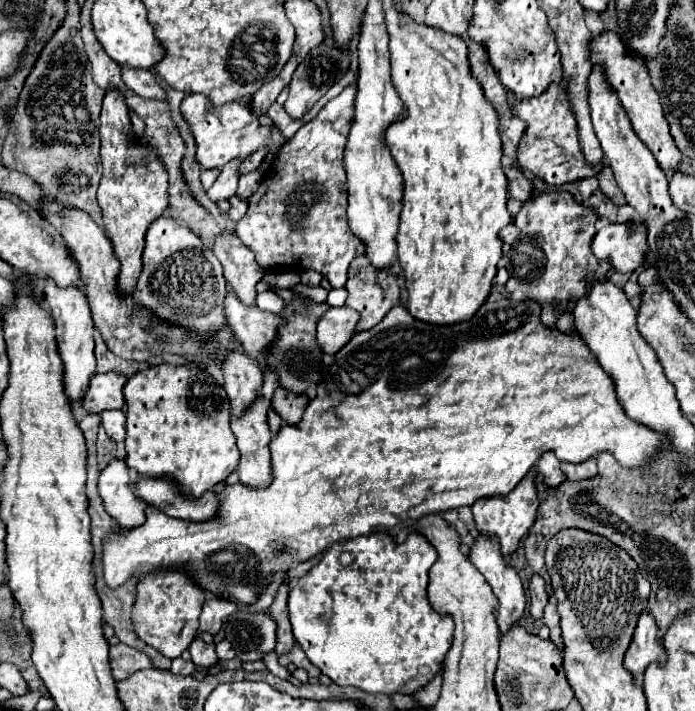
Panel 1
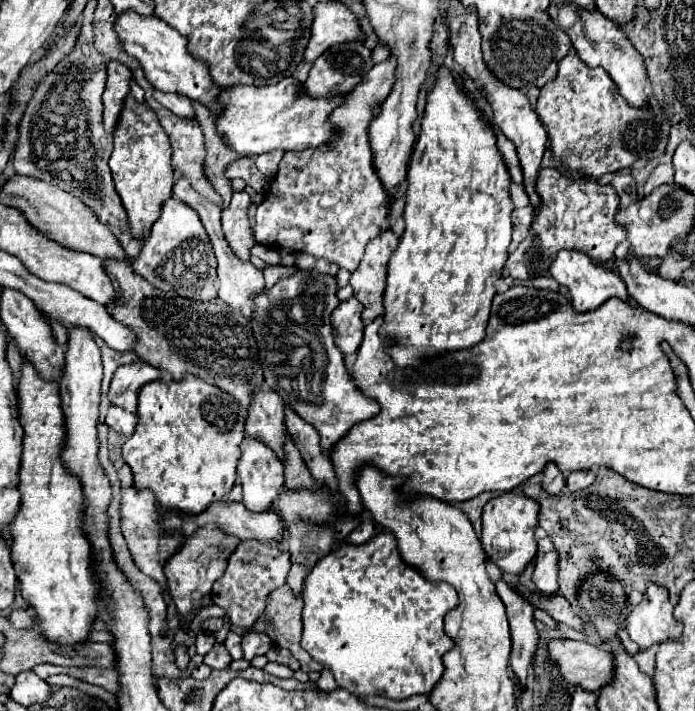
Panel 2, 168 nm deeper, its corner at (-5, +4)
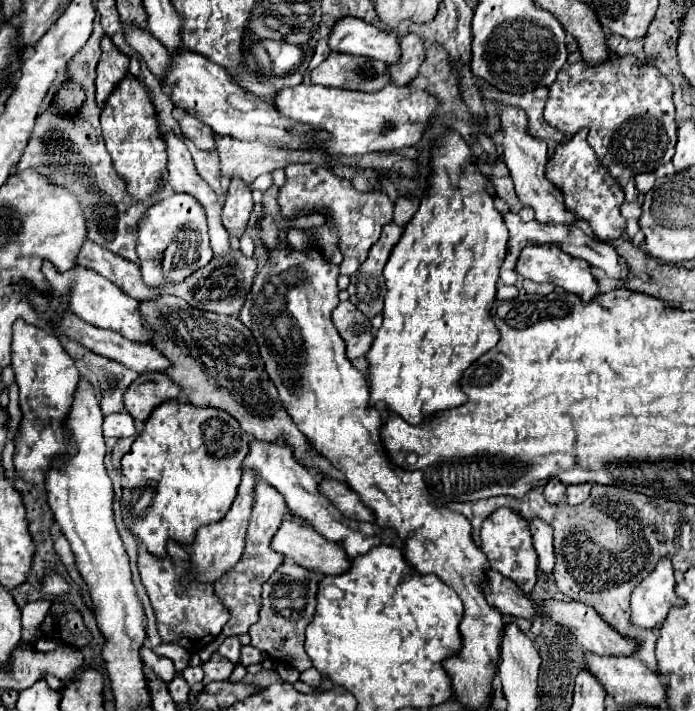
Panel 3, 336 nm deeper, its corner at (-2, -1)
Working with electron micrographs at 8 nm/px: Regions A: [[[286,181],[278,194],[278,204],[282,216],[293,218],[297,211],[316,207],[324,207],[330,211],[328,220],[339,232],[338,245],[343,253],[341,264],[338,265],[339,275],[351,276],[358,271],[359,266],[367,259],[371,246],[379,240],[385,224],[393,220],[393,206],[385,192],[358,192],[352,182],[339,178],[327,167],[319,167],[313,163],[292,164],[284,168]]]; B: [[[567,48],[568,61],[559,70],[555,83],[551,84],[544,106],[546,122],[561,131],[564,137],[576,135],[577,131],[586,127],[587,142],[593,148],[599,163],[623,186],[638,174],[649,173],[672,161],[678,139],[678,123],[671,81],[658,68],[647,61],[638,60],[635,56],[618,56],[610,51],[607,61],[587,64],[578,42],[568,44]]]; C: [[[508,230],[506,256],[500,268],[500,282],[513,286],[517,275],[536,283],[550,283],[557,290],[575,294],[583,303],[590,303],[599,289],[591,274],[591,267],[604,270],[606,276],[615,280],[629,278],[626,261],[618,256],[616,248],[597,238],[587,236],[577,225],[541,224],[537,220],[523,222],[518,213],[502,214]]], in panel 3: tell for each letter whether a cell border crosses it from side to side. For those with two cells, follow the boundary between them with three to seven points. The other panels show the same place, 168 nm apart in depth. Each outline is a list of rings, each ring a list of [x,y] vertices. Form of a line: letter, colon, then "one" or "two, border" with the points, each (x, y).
A: one
B: one
C: two, border (592, 266), (554, 243), (540, 243), (527, 245), (518, 254), (514, 263), (517, 274)

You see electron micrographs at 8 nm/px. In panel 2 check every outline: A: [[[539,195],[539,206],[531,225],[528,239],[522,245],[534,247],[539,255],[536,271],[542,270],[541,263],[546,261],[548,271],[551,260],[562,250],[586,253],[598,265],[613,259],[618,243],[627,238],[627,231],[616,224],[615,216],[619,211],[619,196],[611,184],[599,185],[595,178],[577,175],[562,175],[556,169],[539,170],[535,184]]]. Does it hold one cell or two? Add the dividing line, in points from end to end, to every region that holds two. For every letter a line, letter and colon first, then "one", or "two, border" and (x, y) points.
A: one

